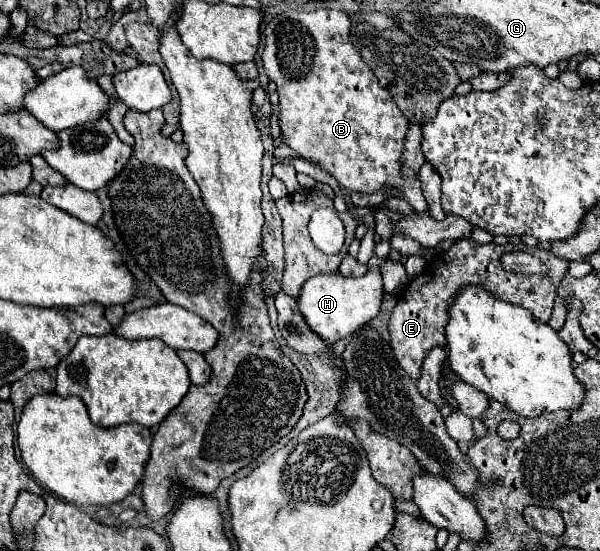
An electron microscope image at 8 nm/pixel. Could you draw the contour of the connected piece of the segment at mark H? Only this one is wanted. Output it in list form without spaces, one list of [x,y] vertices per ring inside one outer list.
[[[374,268],[368,270],[368,274],[362,278],[344,278],[340,274],[314,276],[304,282],[296,302],[308,328],[312,328],[312,332],[316,332],[320,340],[334,346],[338,340],[350,336],[378,314],[382,304],[382,292],[382,276],[380,270]]]

